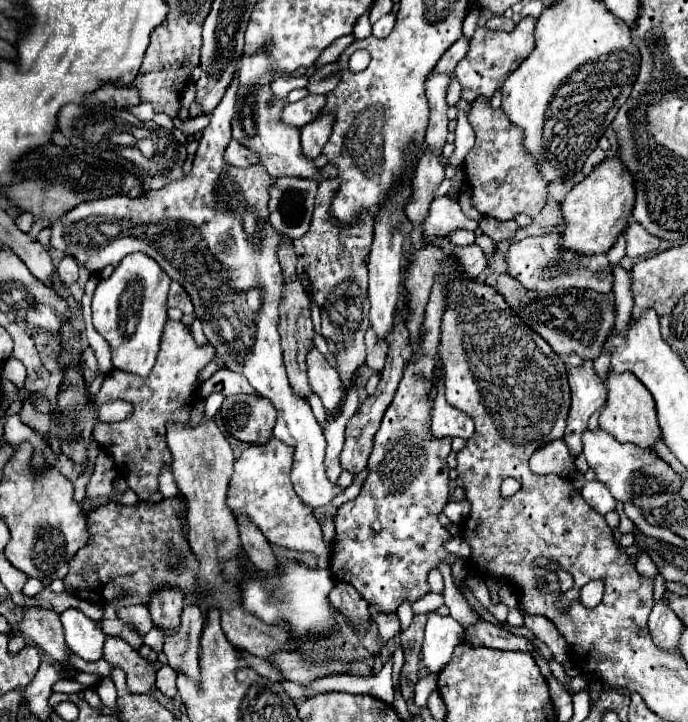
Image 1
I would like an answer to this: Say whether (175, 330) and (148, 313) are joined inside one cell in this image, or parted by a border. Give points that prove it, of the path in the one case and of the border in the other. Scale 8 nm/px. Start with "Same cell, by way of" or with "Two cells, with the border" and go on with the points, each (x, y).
Two cells, with the border (113, 368), (147, 378), (154, 368), (158, 351), (160, 350), (161, 336), (164, 332), (166, 321), (169, 318)

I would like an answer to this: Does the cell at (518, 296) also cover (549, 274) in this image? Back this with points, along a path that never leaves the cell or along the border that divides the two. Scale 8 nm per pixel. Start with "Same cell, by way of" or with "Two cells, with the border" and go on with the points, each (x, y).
Two cells, with the border (507, 274), (517, 279), (526, 289), (532, 291), (563, 293), (565, 290), (576, 288), (577, 290), (593, 289), (598, 293), (605, 294)

